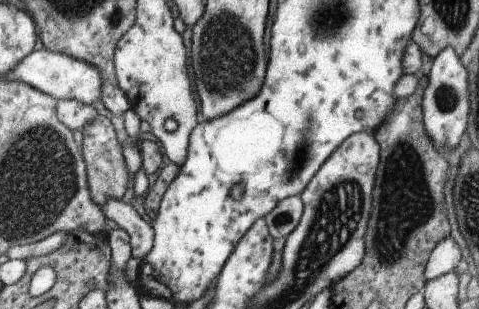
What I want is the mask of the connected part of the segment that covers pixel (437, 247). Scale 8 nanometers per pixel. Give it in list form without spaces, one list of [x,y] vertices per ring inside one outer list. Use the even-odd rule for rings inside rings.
[[[448,234],[434,245],[427,256],[426,266],[423,270],[425,282],[453,271],[459,260],[460,250],[458,245]]]

